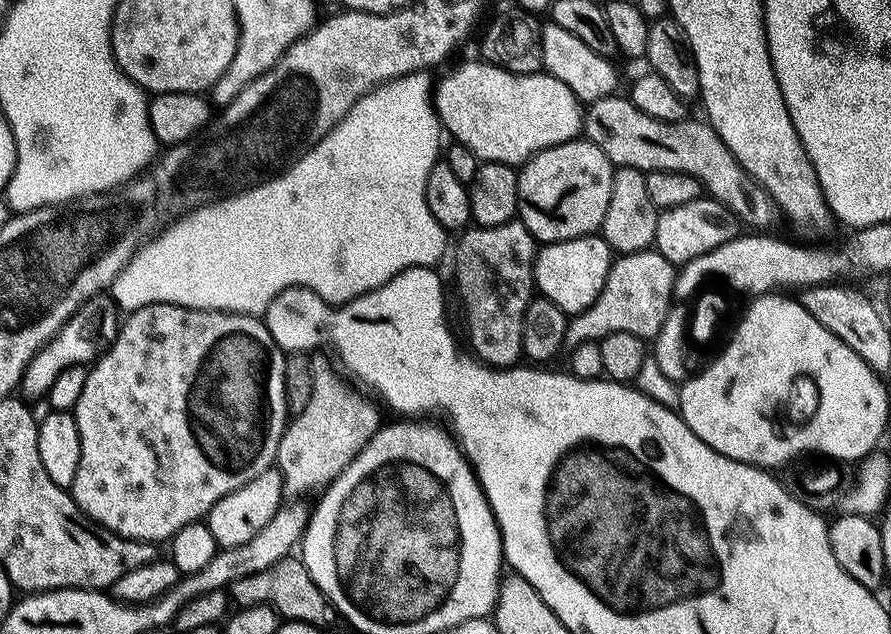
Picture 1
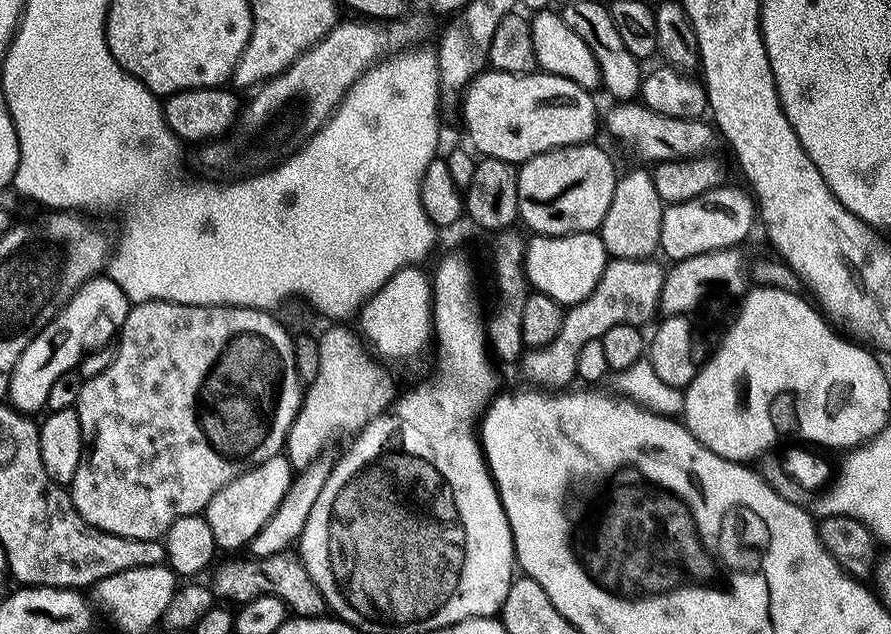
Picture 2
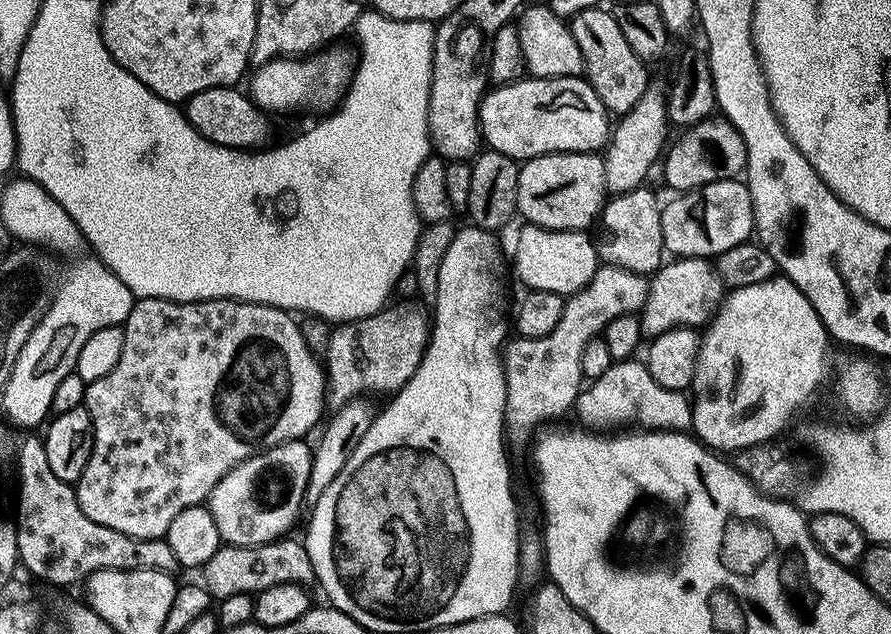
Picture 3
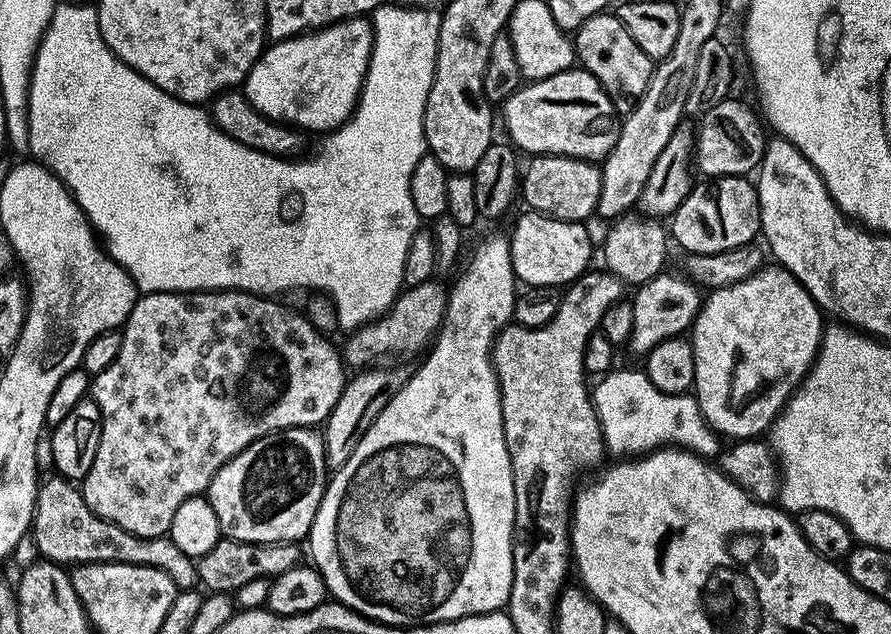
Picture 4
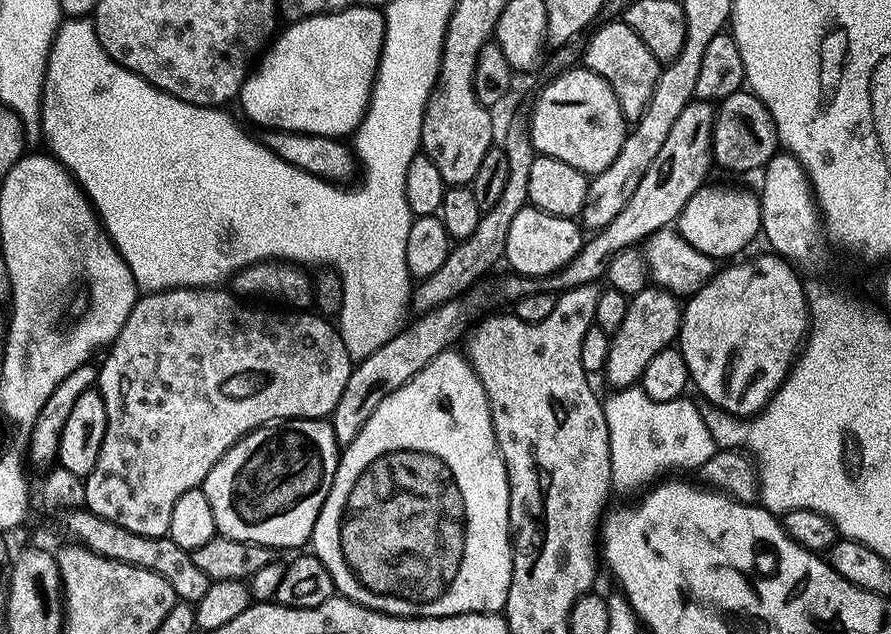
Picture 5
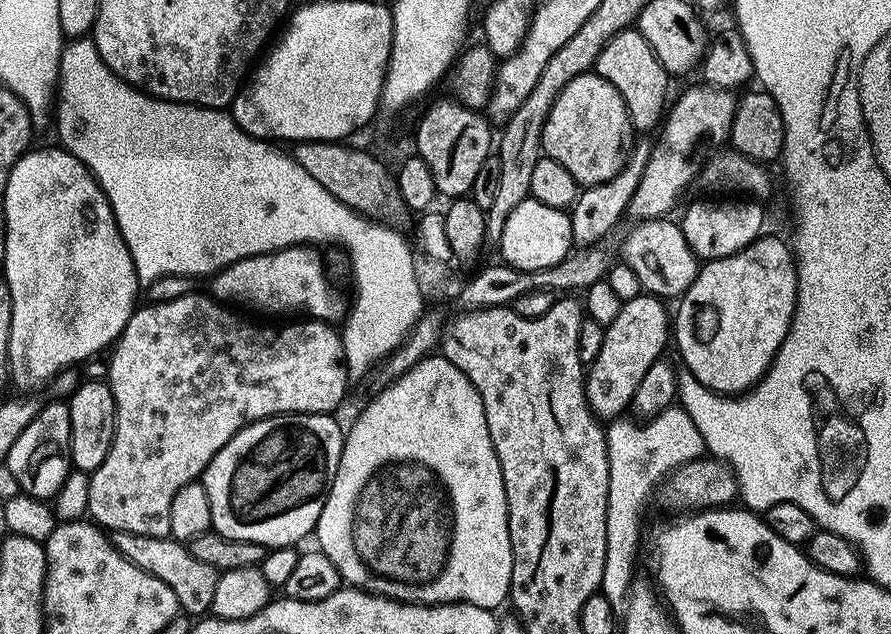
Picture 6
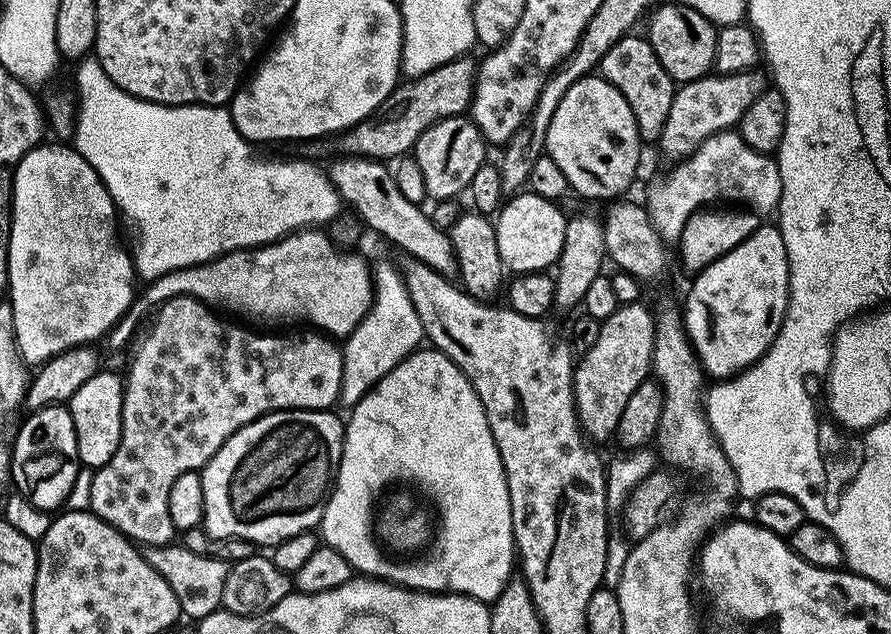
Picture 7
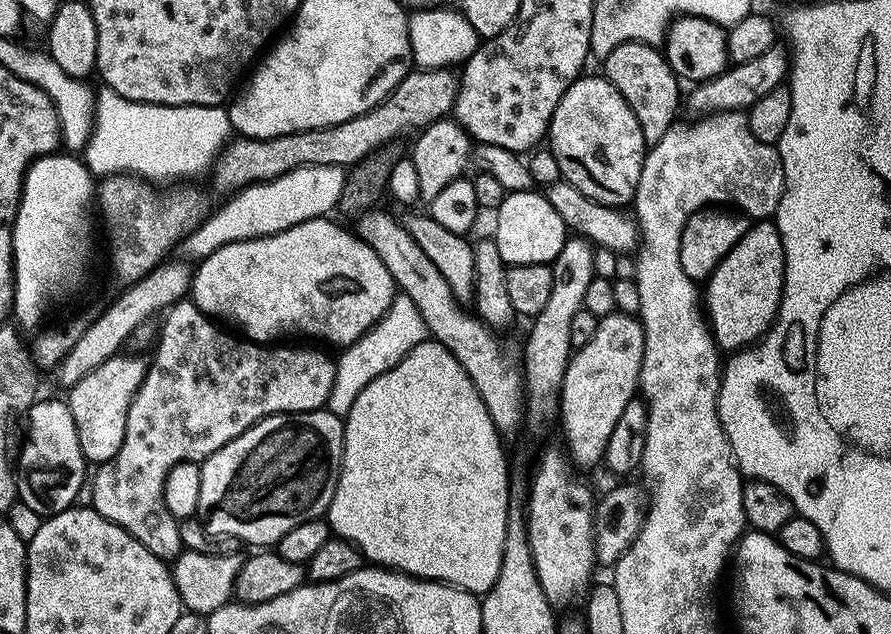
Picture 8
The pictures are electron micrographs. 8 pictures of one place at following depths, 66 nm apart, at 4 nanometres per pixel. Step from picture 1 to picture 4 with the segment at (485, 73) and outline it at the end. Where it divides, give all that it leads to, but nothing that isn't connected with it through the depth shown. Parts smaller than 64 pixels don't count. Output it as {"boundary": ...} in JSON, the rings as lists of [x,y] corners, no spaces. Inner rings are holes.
{"boundary":[[[573,66],[562,74],[525,83],[504,101],[507,139],[521,153],[532,156],[572,156],[575,160],[603,162],[618,135],[618,116],[612,113],[613,97],[583,67]]]}

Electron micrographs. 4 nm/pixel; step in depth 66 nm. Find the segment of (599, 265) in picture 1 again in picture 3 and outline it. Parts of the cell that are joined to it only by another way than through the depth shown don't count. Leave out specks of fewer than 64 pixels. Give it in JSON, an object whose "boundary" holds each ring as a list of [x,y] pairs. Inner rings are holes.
{"boundary":[[[525,223],[516,240],[516,272],[528,290],[550,290],[565,298],[581,292],[594,278],[598,267],[598,248],[584,230],[555,232]]]}

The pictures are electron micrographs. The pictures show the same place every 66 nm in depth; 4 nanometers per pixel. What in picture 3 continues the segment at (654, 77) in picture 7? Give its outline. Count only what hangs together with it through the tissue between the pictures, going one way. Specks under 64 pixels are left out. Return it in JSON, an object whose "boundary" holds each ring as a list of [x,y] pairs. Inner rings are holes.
{"boundary":[[[597,6],[574,14],[570,18],[570,27],[574,42],[578,42],[578,50],[582,50],[583,75],[589,86],[613,117],[624,116],[640,101],[642,94],[646,94],[650,79],[649,65],[640,60],[634,50],[630,50],[622,29],[607,7]]]}

